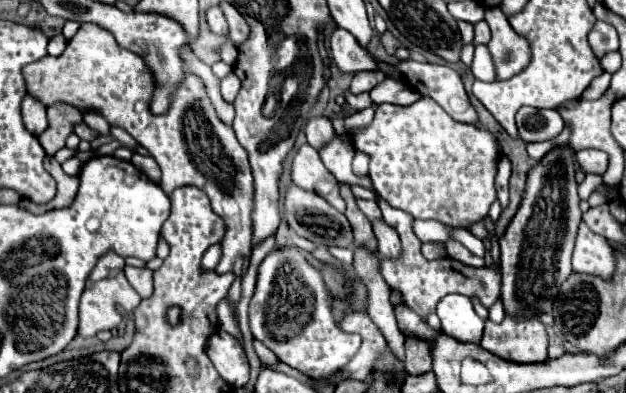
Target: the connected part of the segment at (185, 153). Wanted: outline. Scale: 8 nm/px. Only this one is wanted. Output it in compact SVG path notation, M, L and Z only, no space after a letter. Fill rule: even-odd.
M86 22L80 26L80 30L68 40L68 46L60 58L44 56L42 60L28 64L22 72L24 72L28 92L34 98L38 98L44 106L50 106L54 102L68 102L68 104L76 106L78 110L90 110L90 108L98 110L106 116L106 120L110 124L124 128L132 138L136 138L136 142L140 146L144 146L152 154L152 158L158 162L161 170L160 186L164 188L166 194L170 194L174 188L186 186L186 184L196 186L206 192L206 196L210 198L212 210L226 224L226 234L220 242L222 258L220 258L218 266L214 268L216 274L230 272L236 254L244 254L244 258L248 260L250 228L252 228L250 226L250 208L252 208L252 198L254 198L254 184L252 184L248 154L236 140L234 130L216 116L216 110L210 104L204 84L198 76L188 74L180 86L180 92L172 100L168 114L154 116L150 112L150 100L152 100L152 92L154 92L154 76L152 76L150 68L146 68L144 60L138 54L120 48L108 30L104 30L102 26L96 26L92 22Z

